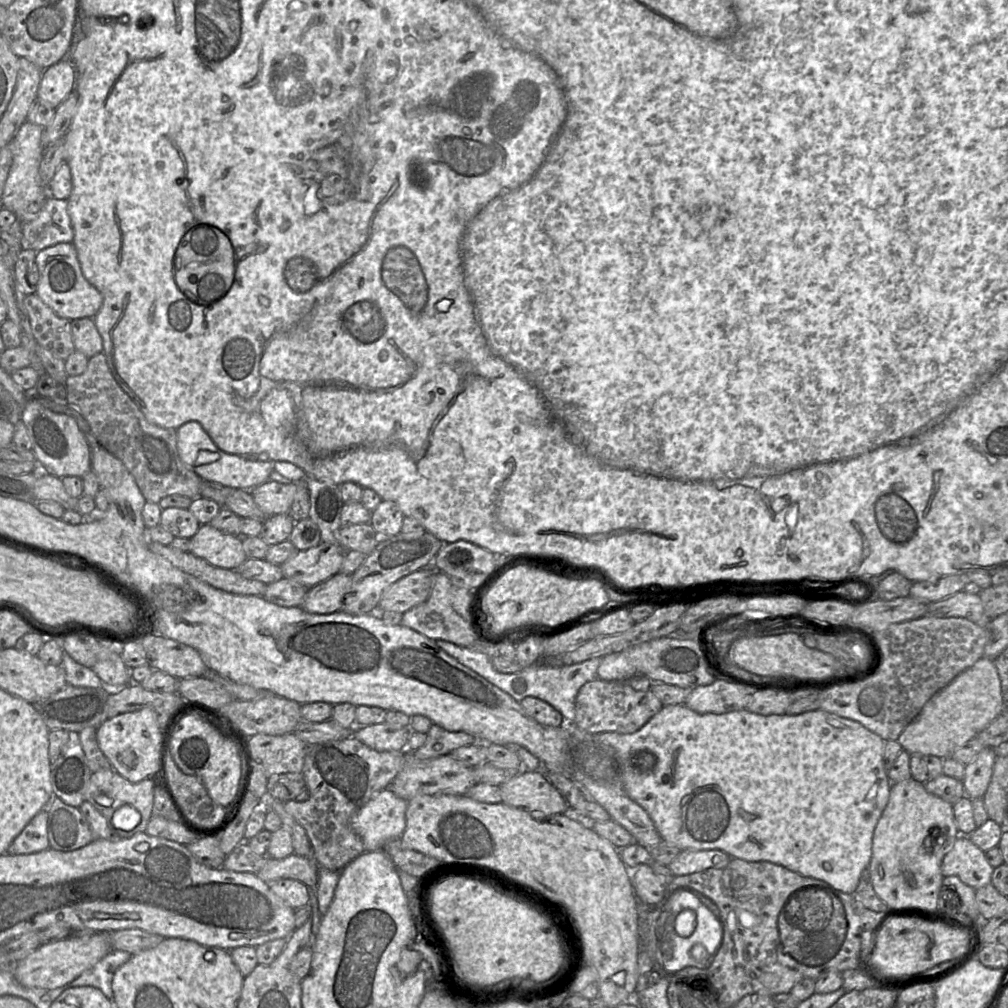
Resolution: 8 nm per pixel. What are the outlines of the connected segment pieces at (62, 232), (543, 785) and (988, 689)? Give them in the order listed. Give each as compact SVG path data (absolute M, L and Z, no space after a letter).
M48 197L38 216L22 223L22 249L35 252L58 243L72 243L74 231L68 213L68 201Z
M522 770L499 786L502 802L534 814L563 814L569 807L542 770Z
M983 656L971 667L959 673L946 687L937 691L924 705L919 715L906 726L897 741L910 755L934 755L942 759L975 738L1002 712L1004 697L994 660Z

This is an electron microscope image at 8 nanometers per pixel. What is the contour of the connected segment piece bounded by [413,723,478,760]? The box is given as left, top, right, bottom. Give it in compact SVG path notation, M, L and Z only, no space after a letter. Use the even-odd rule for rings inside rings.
M432 723L426 734L427 739L424 745L413 752L413 756L419 760L448 755L457 748L468 746L478 741L467 732L450 732L434 723Z

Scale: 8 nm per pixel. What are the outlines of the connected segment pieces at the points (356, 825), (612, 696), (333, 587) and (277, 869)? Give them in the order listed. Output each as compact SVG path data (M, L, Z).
M386 788L378 792L351 818L351 827L358 834L364 846L364 852L383 849L385 843L401 838L406 827L408 802Z
M594 679L585 683L577 693L573 724L590 734L602 732L630 734L644 726L662 707L662 702L650 689L638 691L627 681Z
M338 573L308 589L300 606L312 614L334 613L342 609L343 600L350 590L351 575Z
M296 853L283 859L266 856L265 864L256 875L268 884L280 879L294 879L314 889L318 882L318 864L310 857L302 857Z

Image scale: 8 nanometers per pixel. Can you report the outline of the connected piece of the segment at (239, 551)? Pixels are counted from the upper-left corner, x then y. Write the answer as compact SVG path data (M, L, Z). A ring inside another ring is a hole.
M201 524L191 541L190 553L220 568L235 569L248 558L241 536L224 533L209 524Z

